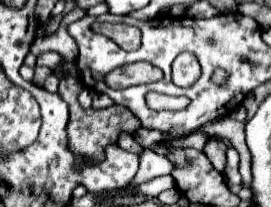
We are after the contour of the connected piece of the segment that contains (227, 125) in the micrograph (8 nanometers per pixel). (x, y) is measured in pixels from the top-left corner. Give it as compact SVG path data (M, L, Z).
M230 116L219 118L206 123L204 126L198 128L196 132L201 131L208 134L208 137L221 137L230 141L231 145L237 149L240 155L239 172L243 183L249 187L252 184L251 174L251 155L245 142L245 123L232 119Z

